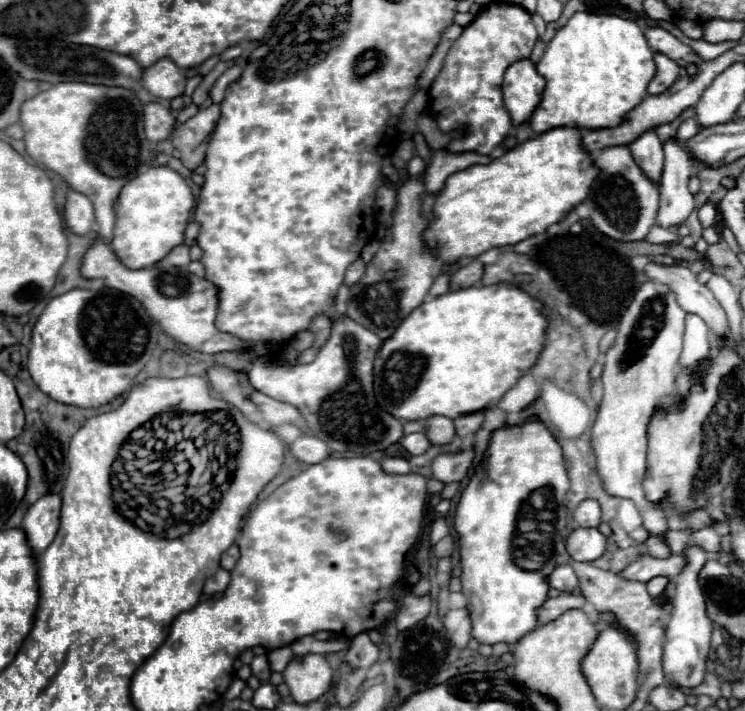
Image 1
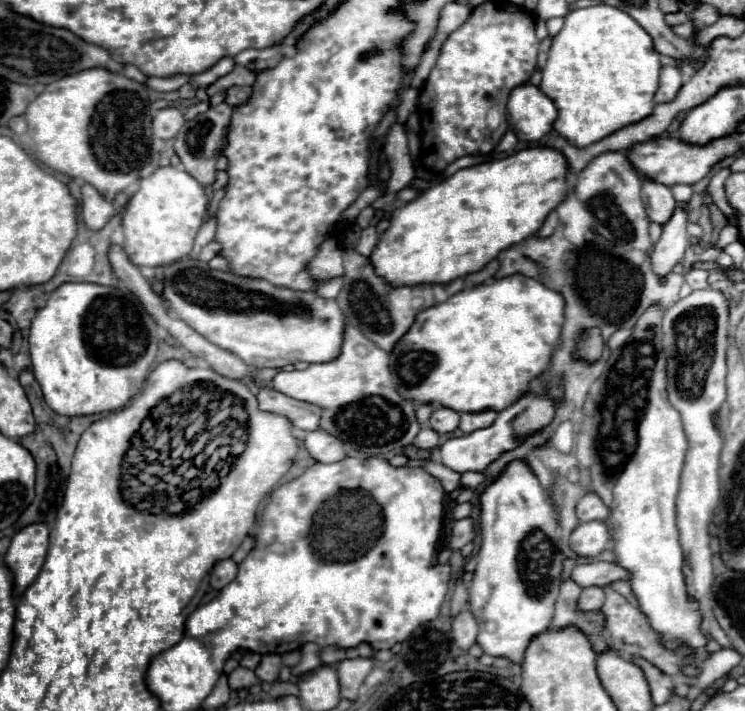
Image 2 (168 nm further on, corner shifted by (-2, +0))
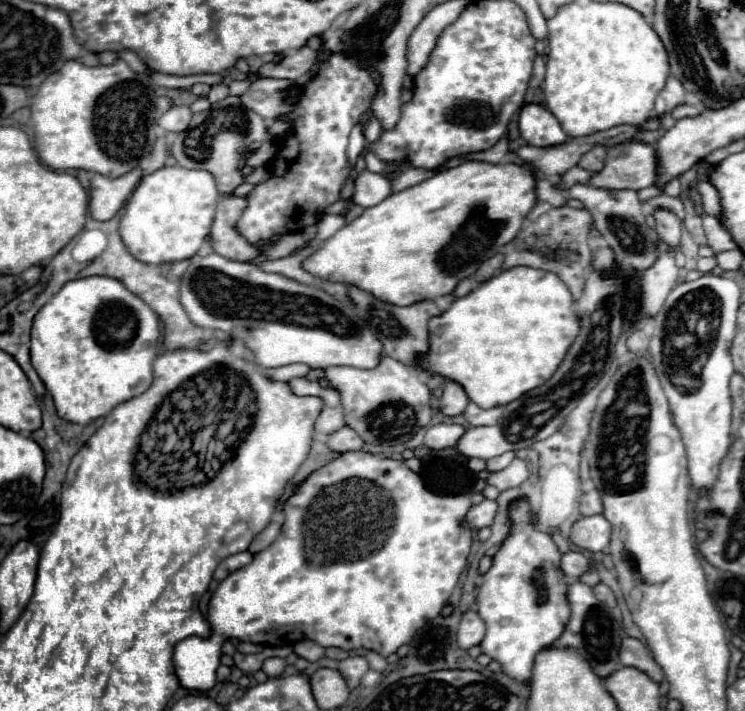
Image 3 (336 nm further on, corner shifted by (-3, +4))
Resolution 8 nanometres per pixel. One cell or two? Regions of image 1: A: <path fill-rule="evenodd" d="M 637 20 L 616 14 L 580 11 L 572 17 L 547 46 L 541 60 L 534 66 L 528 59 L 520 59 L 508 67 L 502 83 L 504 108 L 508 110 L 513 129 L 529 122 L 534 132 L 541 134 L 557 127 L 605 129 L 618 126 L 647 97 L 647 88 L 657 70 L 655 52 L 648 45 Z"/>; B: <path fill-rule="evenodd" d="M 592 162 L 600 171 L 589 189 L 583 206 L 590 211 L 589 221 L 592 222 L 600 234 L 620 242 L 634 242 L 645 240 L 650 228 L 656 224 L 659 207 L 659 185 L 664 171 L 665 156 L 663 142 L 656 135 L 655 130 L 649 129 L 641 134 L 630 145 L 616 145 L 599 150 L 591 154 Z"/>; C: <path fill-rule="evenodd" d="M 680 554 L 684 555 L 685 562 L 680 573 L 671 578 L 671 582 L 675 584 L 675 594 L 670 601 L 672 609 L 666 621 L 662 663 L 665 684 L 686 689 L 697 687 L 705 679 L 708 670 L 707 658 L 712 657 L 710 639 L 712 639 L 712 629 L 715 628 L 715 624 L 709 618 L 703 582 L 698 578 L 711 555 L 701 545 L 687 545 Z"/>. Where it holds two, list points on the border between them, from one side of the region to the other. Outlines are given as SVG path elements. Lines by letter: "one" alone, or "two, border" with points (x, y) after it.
A: two, border (535, 66), (545, 84), (540, 101), (529, 121)
B: two, border (627, 145), (631, 157), (640, 170), (658, 186)
C: one

